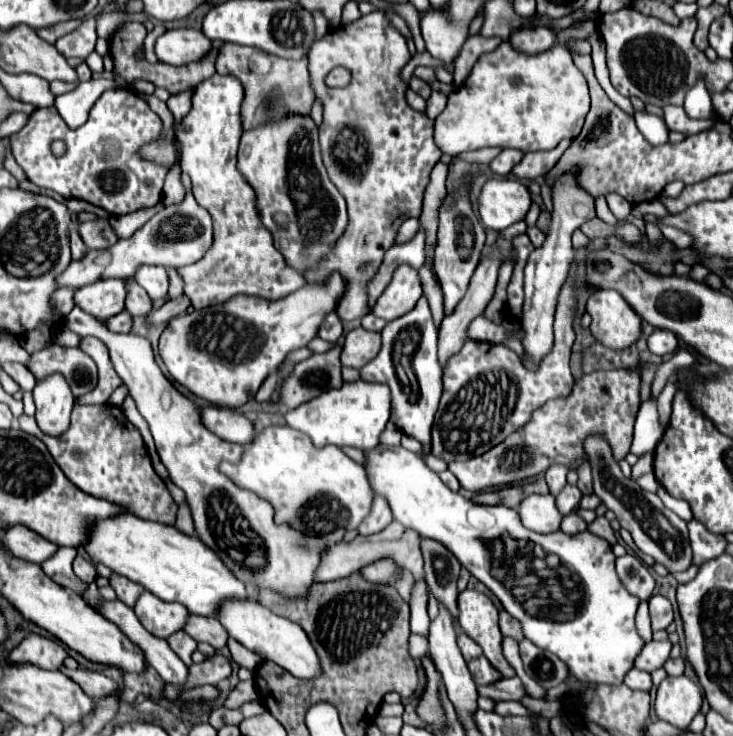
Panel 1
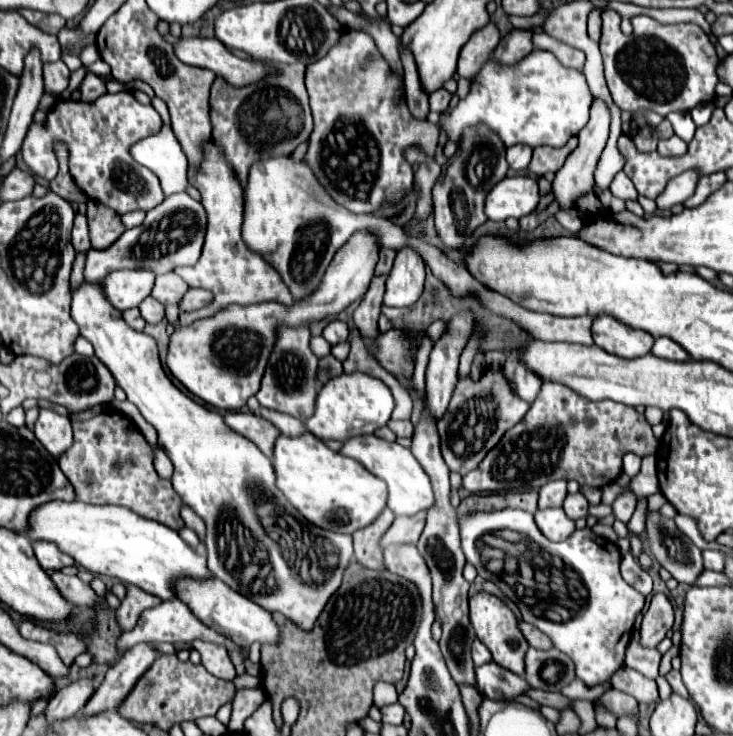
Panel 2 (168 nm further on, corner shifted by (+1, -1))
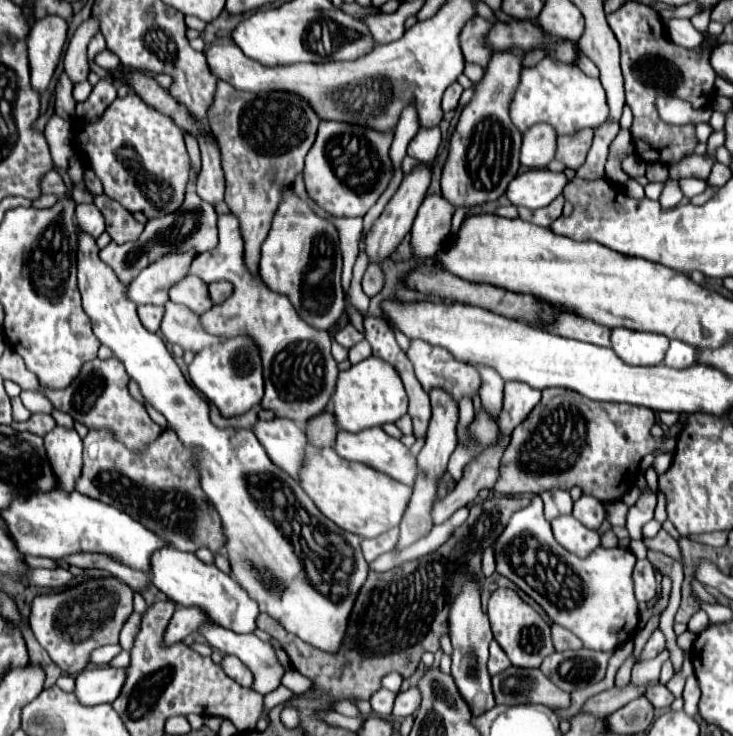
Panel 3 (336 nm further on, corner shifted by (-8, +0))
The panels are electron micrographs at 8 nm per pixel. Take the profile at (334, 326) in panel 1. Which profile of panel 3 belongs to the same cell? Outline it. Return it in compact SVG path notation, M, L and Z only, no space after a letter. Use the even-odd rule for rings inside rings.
M347 324L343 330L339 330L337 334L335 334L335 340L343 346L343 348L353 348L357 342L361 342L363 340L363 334L353 326L353 324Z

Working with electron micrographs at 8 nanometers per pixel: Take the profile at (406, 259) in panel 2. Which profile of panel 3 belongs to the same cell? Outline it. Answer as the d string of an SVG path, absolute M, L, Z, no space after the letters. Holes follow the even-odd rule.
M429 194L423 200L411 230L411 246L417 260L431 260L443 248L451 230L453 212L453 204L441 194Z

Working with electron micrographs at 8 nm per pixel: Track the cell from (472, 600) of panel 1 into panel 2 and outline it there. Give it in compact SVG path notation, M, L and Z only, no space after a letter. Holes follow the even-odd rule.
M476 593L470 597L470 623L476 631L476 637L492 653L492 659L500 667L514 671L516 675L522 677L524 675L524 653L528 649L528 643L522 637L522 633L518 631L518 621L516 621L514 613L498 597L494 597L490 593Z

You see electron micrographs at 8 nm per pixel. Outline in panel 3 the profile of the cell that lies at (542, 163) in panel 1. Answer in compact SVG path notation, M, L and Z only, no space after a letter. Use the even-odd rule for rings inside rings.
M591 128L577 130L575 134L569 134L569 136L559 136L555 158L561 160L567 168L577 170L585 162L585 156L591 148L591 138L593 138Z

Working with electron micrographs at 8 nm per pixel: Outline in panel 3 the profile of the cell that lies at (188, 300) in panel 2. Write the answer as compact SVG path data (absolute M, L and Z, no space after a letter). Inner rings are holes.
M219 280L219 282L209 284L209 294L213 298L213 304L225 302L225 298L229 298L231 292L233 292L233 286L229 282L225 282L225 280Z

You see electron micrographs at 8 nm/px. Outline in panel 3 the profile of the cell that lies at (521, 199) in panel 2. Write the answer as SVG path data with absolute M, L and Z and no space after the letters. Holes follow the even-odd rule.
M527 170L519 174L507 188L507 198L515 206L525 206L531 210L551 204L565 188L567 176L563 172Z

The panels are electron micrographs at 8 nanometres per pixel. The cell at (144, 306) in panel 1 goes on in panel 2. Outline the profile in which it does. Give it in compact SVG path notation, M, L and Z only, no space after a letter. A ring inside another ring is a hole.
M146 297L140 305L138 305L138 309L140 309L140 315L142 315L142 319L146 321L146 323L158 323L158 321L162 321L162 317L164 317L164 305L160 305L156 299L152 299L152 297Z

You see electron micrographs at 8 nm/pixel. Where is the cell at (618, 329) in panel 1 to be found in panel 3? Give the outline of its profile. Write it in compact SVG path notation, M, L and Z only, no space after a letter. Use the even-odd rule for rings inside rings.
M613 328L611 344L615 354L629 366L657 366L669 348L669 338L655 332Z

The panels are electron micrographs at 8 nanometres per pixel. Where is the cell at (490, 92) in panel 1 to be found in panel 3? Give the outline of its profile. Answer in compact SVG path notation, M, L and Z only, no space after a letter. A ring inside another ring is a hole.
M543 58L533 68L523 68L521 84L511 102L511 120L525 132L537 122L549 122L557 134L573 134L581 128L597 128L609 118L609 106L605 90L597 78L585 76L577 66L557 64L551 58Z

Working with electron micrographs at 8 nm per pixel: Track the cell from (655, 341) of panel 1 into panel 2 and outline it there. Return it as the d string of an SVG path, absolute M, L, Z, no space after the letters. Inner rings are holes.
M658 337L658 339L654 341L654 345L652 345L652 353L654 353L656 357L676 359L676 361L688 361L688 359L690 359L690 355L688 355L678 343L674 343L674 341L668 339L668 337Z

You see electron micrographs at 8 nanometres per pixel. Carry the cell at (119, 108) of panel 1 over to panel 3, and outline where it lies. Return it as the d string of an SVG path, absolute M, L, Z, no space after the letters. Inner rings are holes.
M129 92L125 98L115 98L115 102L105 110L105 114L97 122L77 122L75 144L77 150L89 158L89 164L101 178L103 192L109 198L117 200L121 206L125 206L129 212L143 212L151 220L181 208L191 172L183 130L173 124L171 118L165 118L157 110L149 108L133 92Z

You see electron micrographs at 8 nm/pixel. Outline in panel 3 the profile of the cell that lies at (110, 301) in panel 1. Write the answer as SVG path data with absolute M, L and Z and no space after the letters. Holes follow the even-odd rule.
M195 250L183 254L165 254L151 262L129 284L127 296L135 304L165 304L169 302L169 288L189 274L189 266L195 258Z

